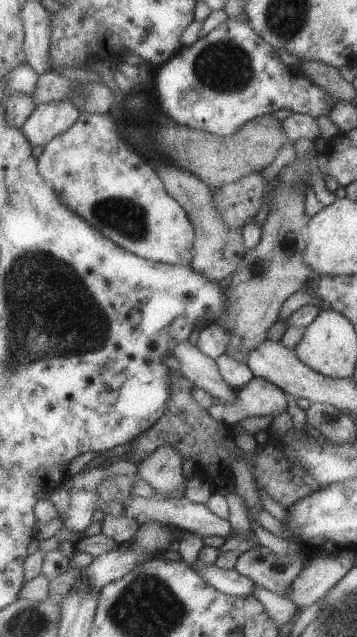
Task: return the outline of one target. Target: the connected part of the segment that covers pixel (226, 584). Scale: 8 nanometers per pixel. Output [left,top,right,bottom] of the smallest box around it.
[194,561,256,597]

